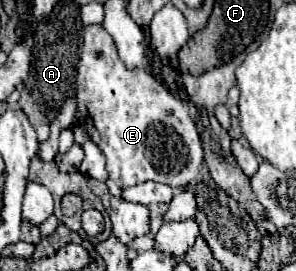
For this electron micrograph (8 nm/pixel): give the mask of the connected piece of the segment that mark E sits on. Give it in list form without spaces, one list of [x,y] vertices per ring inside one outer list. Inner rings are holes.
[[[89,25],[83,33],[77,69],[77,105],[79,123],[105,153],[107,173],[119,187],[143,181],[185,187],[197,177],[203,149],[187,103],[175,99],[145,69],[127,69],[119,59],[113,37],[103,25]]]

